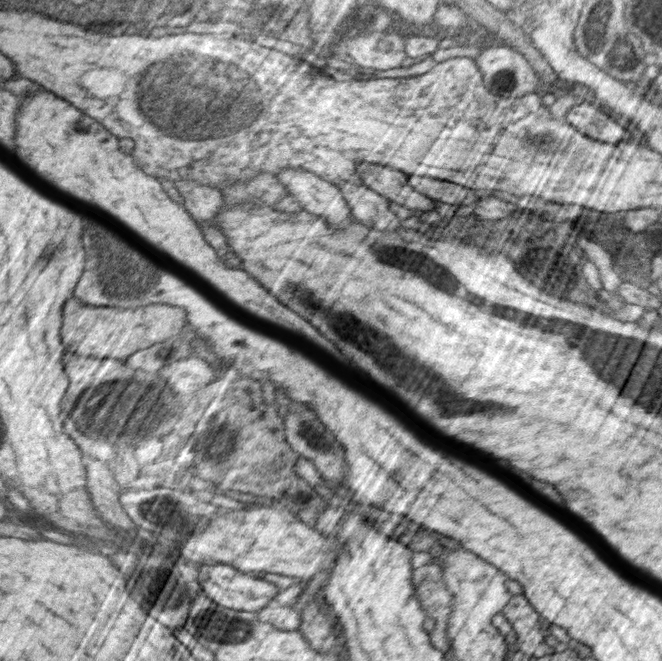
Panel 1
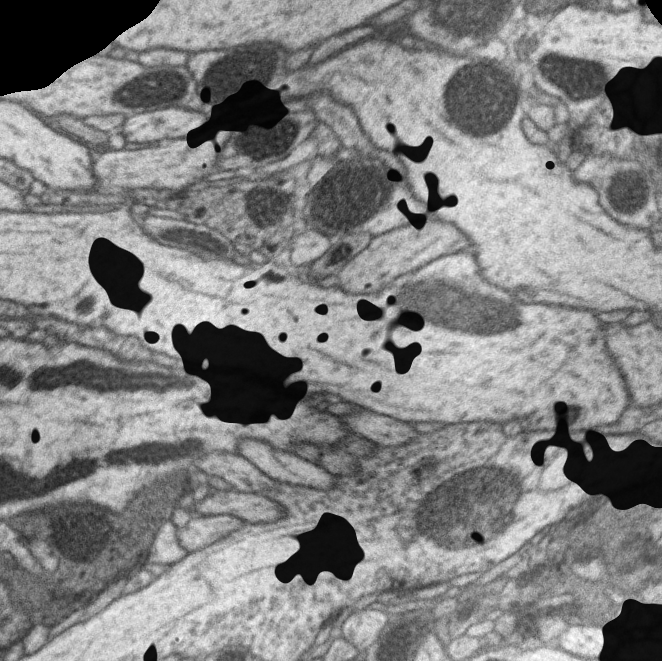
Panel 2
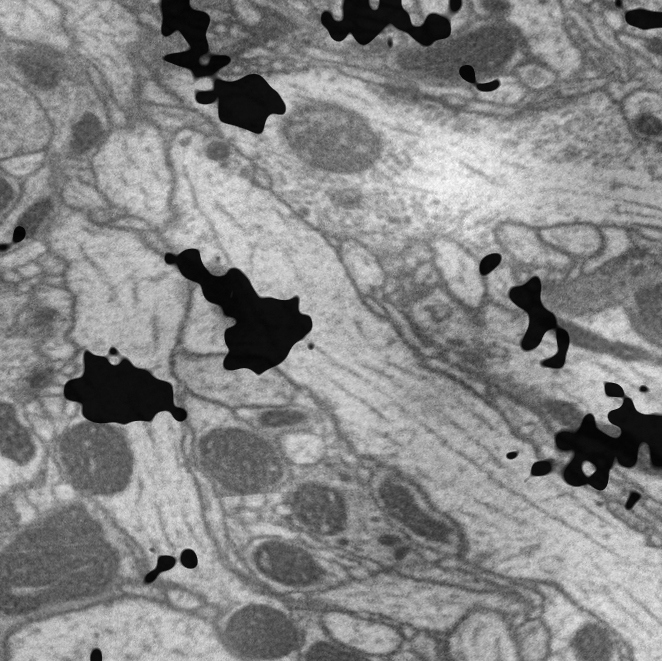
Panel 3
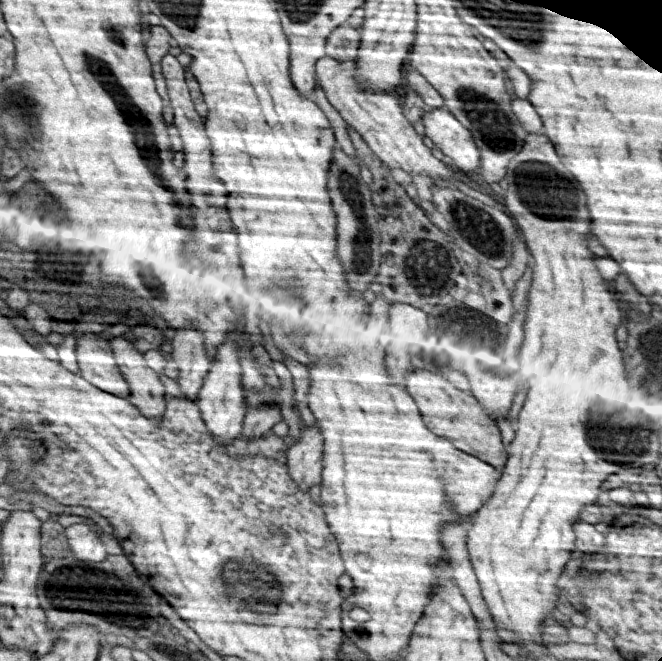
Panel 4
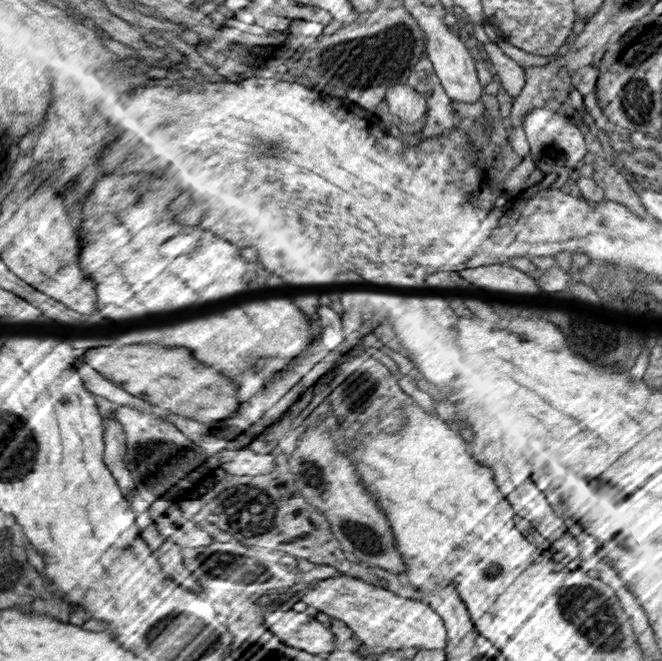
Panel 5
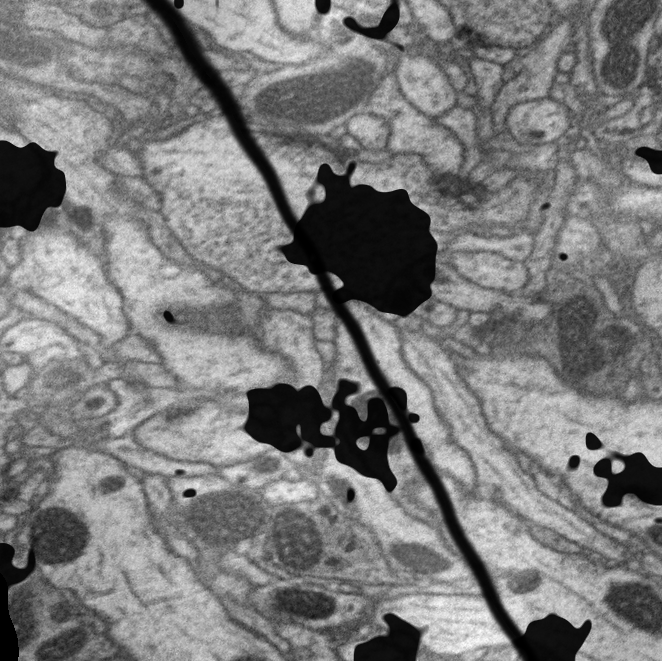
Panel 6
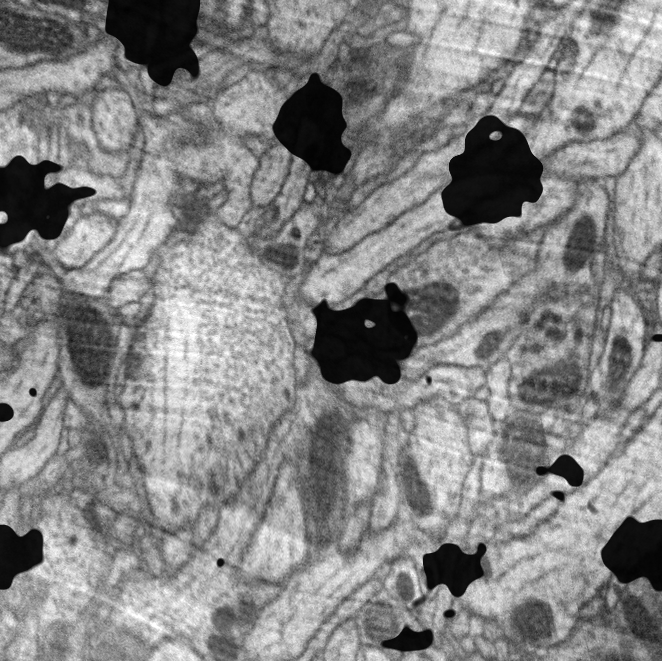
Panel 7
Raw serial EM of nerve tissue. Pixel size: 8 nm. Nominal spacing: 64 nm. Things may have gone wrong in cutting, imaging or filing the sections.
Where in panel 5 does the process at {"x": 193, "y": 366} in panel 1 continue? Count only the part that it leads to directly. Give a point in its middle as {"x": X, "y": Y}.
{"x": 242, "y": 462}

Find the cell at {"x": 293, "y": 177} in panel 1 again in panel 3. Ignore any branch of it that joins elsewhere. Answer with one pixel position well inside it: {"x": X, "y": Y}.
{"x": 465, "y": 279}

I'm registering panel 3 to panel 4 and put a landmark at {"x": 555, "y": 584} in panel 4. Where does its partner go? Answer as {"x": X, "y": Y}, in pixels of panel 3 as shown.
{"x": 79, "y": 294}

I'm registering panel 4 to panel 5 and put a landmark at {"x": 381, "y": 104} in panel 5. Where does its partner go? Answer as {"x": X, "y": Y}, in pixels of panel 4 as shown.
{"x": 112, "y": 553}

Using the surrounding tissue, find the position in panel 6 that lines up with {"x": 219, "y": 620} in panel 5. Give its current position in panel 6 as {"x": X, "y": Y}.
{"x": 288, "y": 657}

